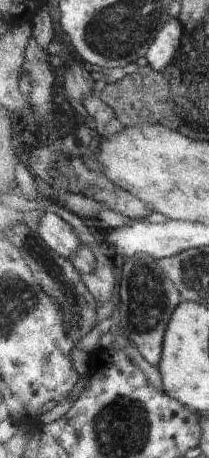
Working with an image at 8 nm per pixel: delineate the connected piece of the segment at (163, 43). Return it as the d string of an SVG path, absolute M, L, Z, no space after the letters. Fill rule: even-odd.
M172 19L166 26L162 26L156 34L154 34L154 42L148 50L147 59L149 64L154 66L156 70L164 70L170 66L170 62L174 60L174 56L178 54L180 46L182 46L182 24L180 19Z

